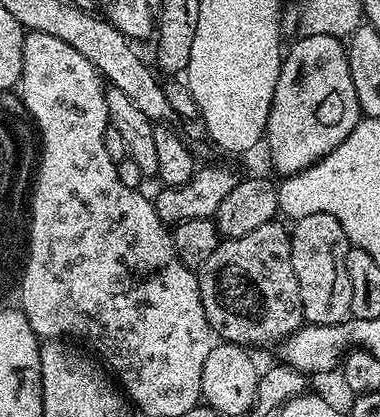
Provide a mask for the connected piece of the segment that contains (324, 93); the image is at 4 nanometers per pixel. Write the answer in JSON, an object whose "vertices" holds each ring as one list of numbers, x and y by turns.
{"vertices":[[317,34,313,37,300,36,297,44,292,49,283,53,280,62,280,73,278,74,278,86,274,86,274,98,270,106,270,114,268,115,268,131,266,133,266,145,268,144,268,156,272,159,274,167,280,171,281,177,292,176,296,172,309,168,312,164,317,164,326,154,330,154,337,148,341,142,348,137,354,130,354,126,362,119,360,111,360,103,358,102,358,94,354,90,354,78,350,78,350,70,348,69,348,53,345,45,339,39,327,37,326,34]]}

